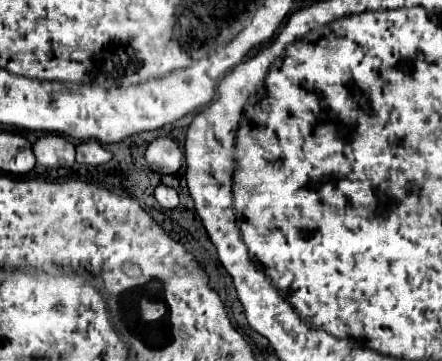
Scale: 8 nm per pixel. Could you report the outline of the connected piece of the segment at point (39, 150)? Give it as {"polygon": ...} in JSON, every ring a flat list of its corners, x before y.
{"polygon":[[59,134,41,136,33,144,33,154,41,166,71,166,75,162,75,146]]}

